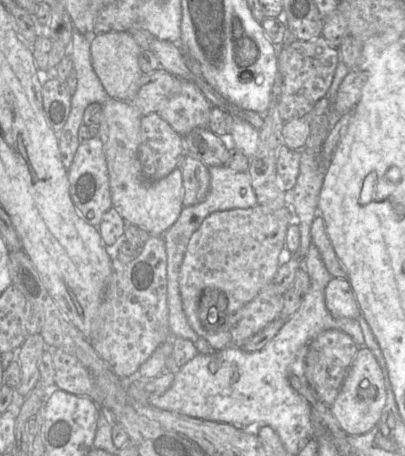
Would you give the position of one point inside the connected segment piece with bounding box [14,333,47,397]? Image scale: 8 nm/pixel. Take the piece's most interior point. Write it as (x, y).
(31, 351)

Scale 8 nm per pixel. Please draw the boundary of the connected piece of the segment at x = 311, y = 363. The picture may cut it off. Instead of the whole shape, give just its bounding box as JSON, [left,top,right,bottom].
[304,329,359,406]

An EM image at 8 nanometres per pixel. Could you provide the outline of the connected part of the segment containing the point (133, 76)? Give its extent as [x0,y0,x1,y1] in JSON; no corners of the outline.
[90,31,143,102]

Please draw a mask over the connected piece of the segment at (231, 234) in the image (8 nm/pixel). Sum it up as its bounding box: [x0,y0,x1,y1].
[179,205,293,350]

